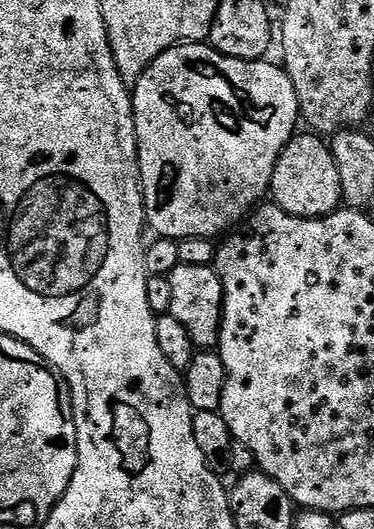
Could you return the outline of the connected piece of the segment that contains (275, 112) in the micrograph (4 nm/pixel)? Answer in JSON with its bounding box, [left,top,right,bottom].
[132,42,300,240]

